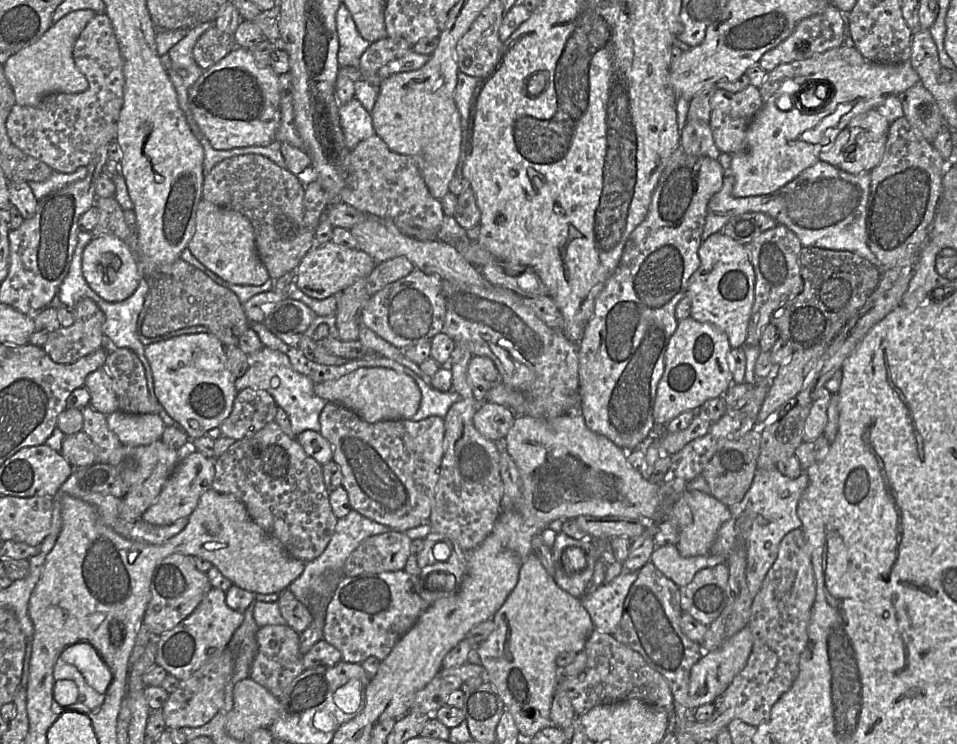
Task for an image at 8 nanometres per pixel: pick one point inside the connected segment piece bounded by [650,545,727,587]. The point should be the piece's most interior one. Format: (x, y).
(681, 570)

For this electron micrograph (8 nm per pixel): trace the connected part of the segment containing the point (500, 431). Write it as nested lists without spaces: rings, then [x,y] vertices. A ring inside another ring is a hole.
[[[484,401],[479,403],[473,423],[485,438],[493,442],[503,442],[516,416],[515,412],[507,407]]]

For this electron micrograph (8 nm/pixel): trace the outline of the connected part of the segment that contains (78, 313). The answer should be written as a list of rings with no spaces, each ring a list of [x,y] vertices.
[[[90,298],[81,299],[73,308],[74,323],[50,332],[43,348],[58,364],[73,364],[80,358],[105,347],[102,325],[105,315]]]

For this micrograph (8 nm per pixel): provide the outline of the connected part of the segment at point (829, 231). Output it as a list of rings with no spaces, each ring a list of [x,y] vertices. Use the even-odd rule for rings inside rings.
[[[819,160],[772,194],[737,198],[732,195],[733,183],[733,176],[725,173],[718,203],[715,206],[714,202],[712,209],[721,211],[719,215],[727,216],[727,221],[745,213],[764,213],[775,219],[778,225],[783,225],[791,230],[799,239],[802,247],[850,251],[865,258],[878,268],[879,261],[869,249],[865,237],[865,212],[870,193],[870,172],[853,175]]]

